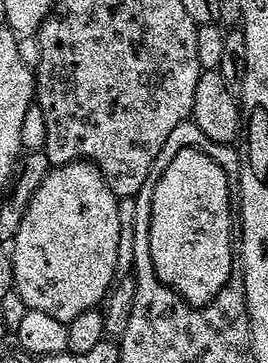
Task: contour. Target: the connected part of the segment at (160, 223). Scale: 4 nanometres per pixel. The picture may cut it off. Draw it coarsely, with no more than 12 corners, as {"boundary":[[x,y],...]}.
{"boundary":[[178,151],[150,203],[150,259],[187,305],[234,275],[230,178]]}

